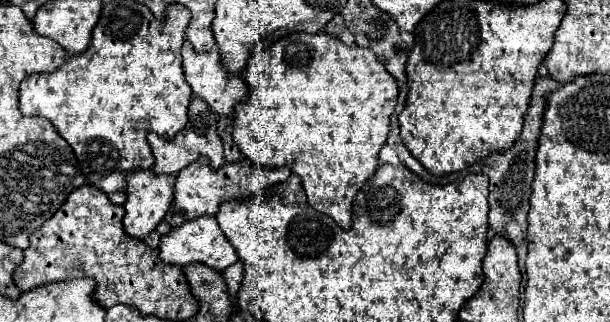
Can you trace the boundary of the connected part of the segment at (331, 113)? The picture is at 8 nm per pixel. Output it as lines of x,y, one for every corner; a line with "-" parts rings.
290,34
268,50
248,60
248,100
236,108
232,122
234,144
252,164
264,168
290,168
302,178
308,204
334,218
344,230
352,224
356,194
374,176
378,152
390,132
390,116
398,102
396,80
380,64
374,52
360,46
346,46
328,34

